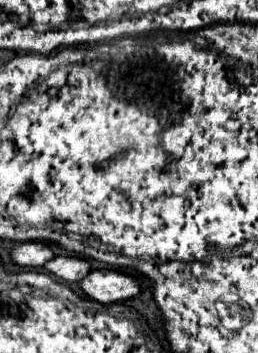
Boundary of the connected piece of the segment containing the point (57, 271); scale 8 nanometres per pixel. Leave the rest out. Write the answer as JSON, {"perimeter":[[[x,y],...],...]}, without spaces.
{"perimeter":[[[60,255],[48,261],[42,269],[52,273],[60,281],[80,283],[90,273],[90,261],[84,257],[76,257],[76,255]]]}

